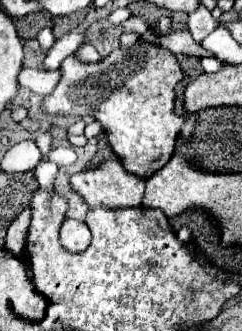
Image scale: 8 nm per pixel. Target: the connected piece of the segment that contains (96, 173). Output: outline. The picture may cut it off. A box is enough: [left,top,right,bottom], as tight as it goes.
[70,156,144,208]

